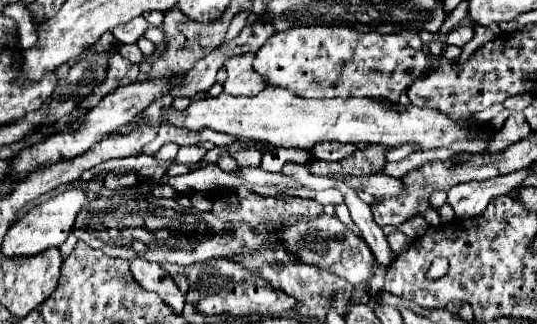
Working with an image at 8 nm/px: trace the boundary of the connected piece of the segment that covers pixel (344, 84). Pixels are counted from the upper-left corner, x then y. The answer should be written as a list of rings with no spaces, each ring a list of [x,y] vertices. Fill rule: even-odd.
[[[307,25],[293,27],[289,31],[275,33],[269,41],[255,53],[253,67],[257,73],[267,77],[267,83],[287,87],[299,97],[383,97],[393,103],[399,101],[399,95],[427,69],[427,55],[423,51],[415,51],[405,37],[393,33],[364,33],[353,27],[325,27],[325,25]],[[297,73],[305,75],[309,85],[297,85]]]

